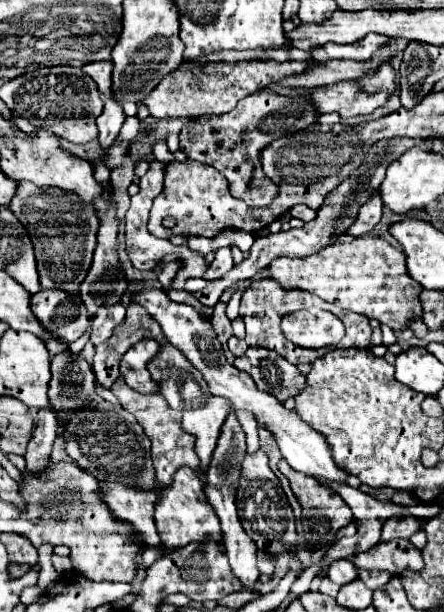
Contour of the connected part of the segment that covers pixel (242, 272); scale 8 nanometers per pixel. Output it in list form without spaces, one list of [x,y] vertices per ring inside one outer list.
[[[357,168],[349,178],[345,178],[345,182],[341,182],[333,192],[327,194],[323,206],[319,208],[317,212],[317,218],[307,222],[303,228],[291,228],[291,230],[281,230],[277,234],[269,234],[267,238],[257,238],[255,244],[251,246],[249,250],[249,258],[245,258],[241,264],[233,266],[223,278],[215,280],[215,282],[209,282],[203,290],[195,292],[197,300],[205,306],[215,306],[219,302],[219,296],[223,290],[227,290],[229,286],[233,286],[235,282],[239,280],[245,280],[245,278],[253,278],[259,270],[263,270],[265,266],[269,266],[269,262],[277,256],[289,256],[289,258],[301,258],[301,256],[309,256],[309,254],[317,254],[317,250],[325,248],[329,244],[329,238],[333,234],[343,234],[351,222],[355,220],[357,216],[357,210],[361,204],[365,204],[369,200],[369,196],[379,188],[379,184],[373,184],[373,180],[369,180],[371,174],[365,172],[365,168]]]

